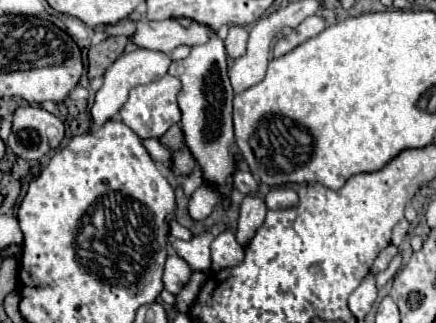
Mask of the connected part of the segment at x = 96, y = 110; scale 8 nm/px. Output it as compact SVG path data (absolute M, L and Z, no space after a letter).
M136 49L132 53L124 53L122 57L118 57L110 65L110 71L106 69L106 73L104 73L104 85L96 91L96 101L94 101L94 107L90 111L92 113L92 121L98 123L98 125L106 123L126 103L126 95L128 95L130 87L136 87L136 85L142 85L142 83L148 83L148 81L158 81L160 77L166 75L170 63L172 61L170 61L170 57L166 53L152 51L152 49Z

